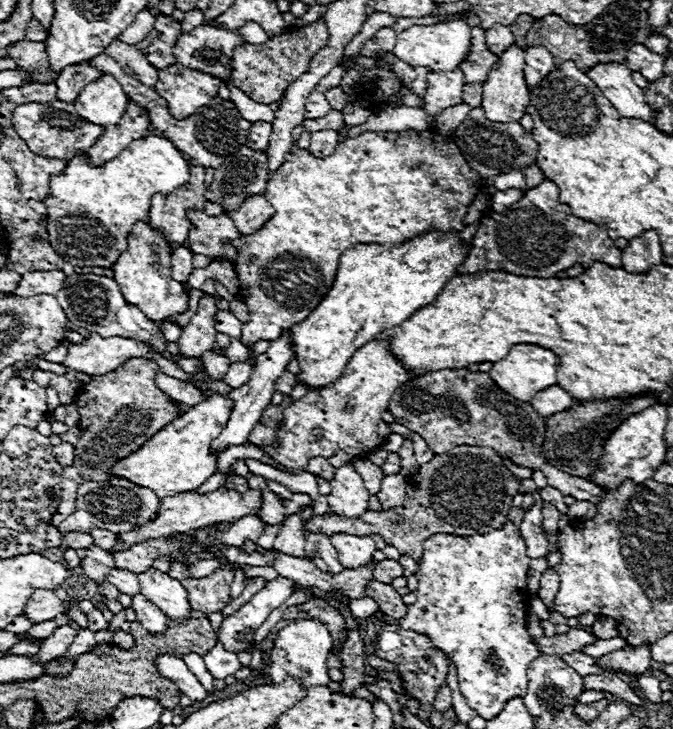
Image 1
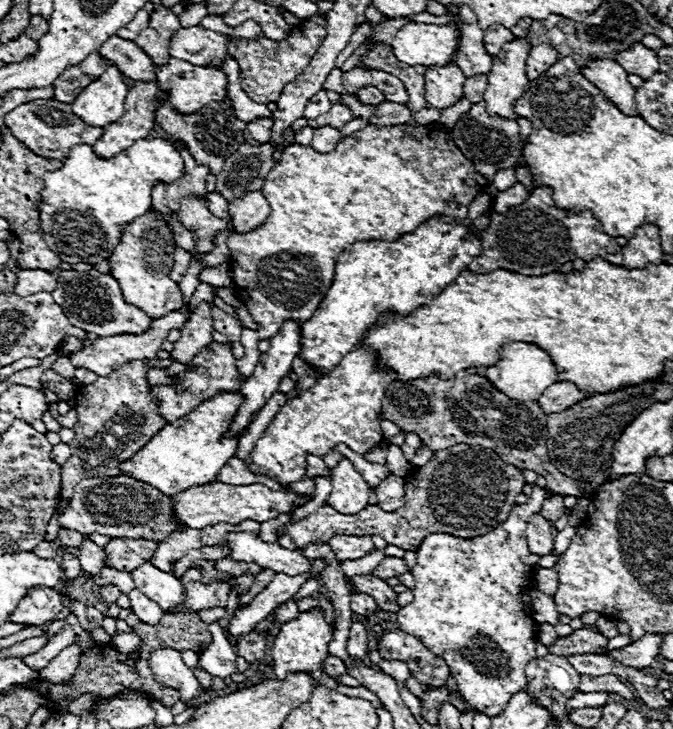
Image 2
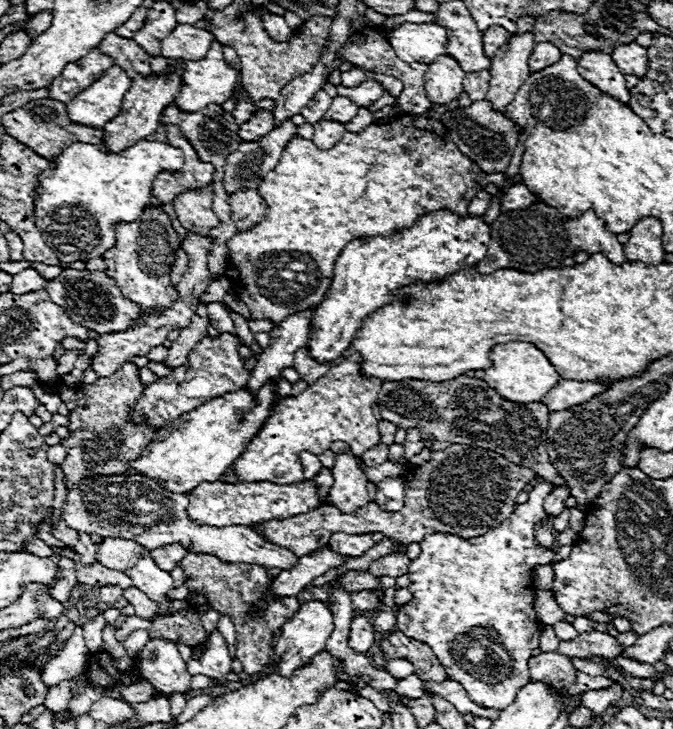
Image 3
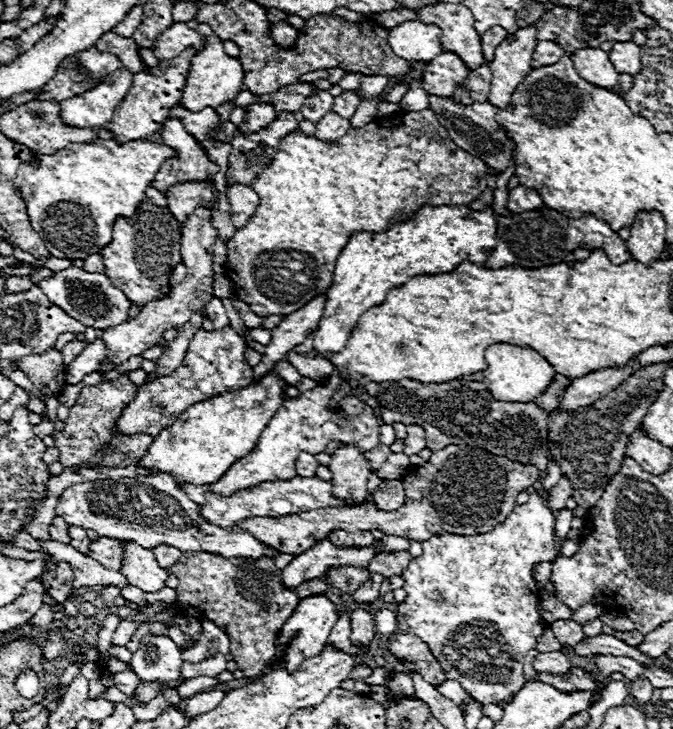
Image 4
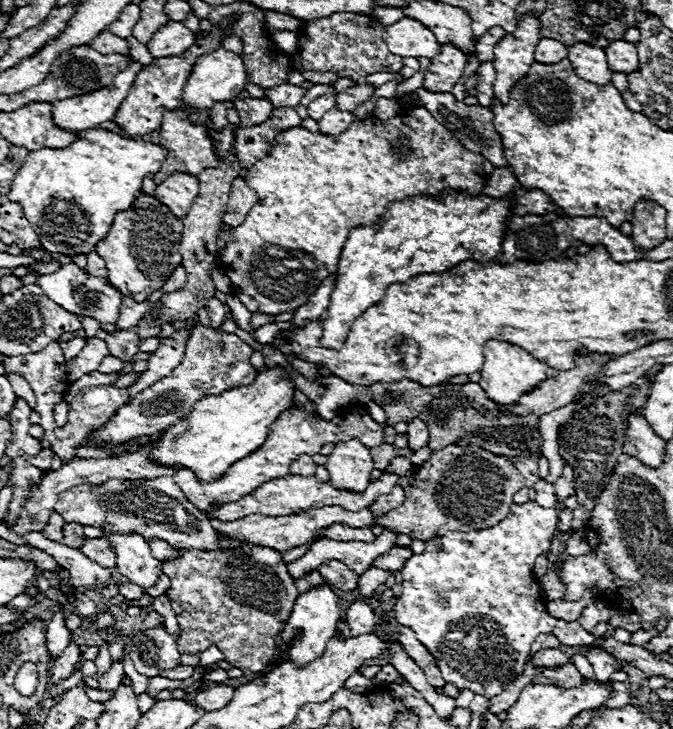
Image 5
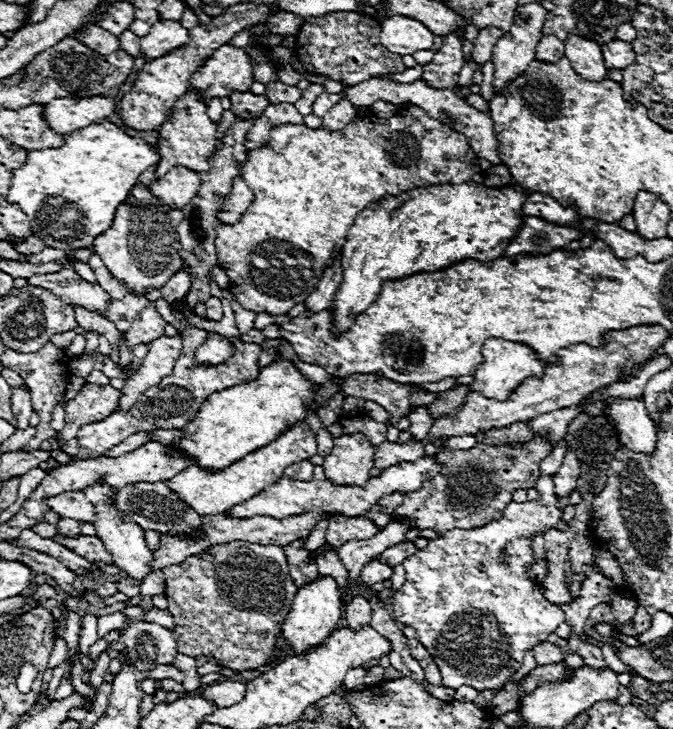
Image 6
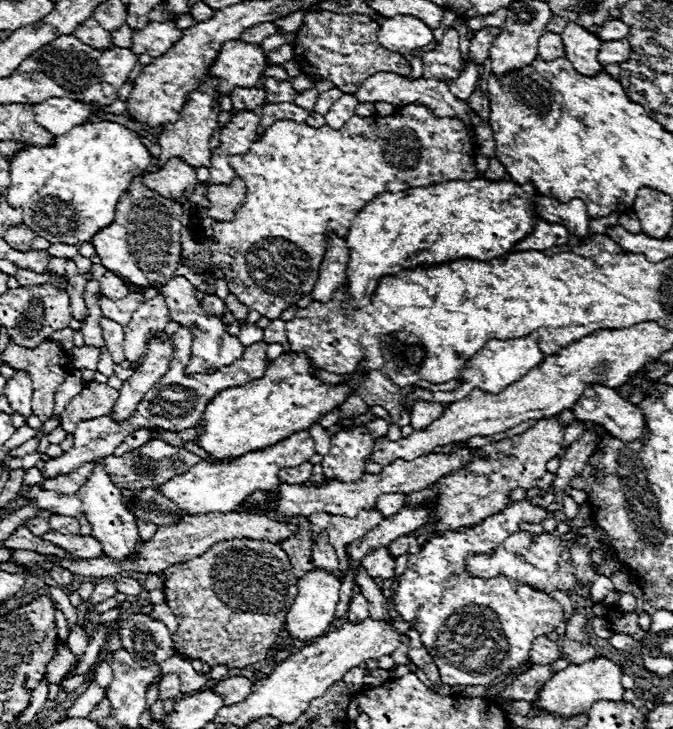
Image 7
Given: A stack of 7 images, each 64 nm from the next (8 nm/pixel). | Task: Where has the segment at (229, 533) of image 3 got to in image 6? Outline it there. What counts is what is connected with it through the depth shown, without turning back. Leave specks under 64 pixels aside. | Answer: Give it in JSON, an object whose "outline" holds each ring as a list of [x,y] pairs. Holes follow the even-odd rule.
{"outline":[[[140,482],[140,484],[130,484],[122,490],[116,490],[116,506],[132,516],[132,520],[142,528],[142,530],[156,530],[160,534],[186,534],[192,528],[200,524],[200,516],[188,508],[170,488],[168,482]],[[82,490],[80,492],[64,492],[58,496],[50,496],[46,500],[52,512],[60,514],[62,518],[72,518],[72,520],[86,520],[92,522],[94,518],[94,506],[84,498]]]}

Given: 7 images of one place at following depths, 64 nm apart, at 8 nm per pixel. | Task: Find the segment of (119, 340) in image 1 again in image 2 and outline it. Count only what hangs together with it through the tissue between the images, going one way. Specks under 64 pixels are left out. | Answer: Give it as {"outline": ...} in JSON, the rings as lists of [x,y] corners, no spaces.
{"outline":[[[186,296],[184,308],[180,308],[176,312],[168,312],[162,318],[152,318],[152,328],[148,328],[148,332],[142,332],[140,336],[106,336],[106,338],[96,338],[92,342],[92,346],[86,346],[86,348],[82,348],[78,352],[72,352],[72,364],[76,368],[80,368],[80,366],[88,368],[88,370],[92,370],[98,376],[108,376],[108,374],[112,374],[116,368],[120,368],[126,362],[144,360],[144,358],[156,358],[156,350],[160,350],[160,346],[166,340],[168,332],[172,328],[180,330],[188,322],[188,318],[190,318],[188,306],[190,306],[190,296]]]}

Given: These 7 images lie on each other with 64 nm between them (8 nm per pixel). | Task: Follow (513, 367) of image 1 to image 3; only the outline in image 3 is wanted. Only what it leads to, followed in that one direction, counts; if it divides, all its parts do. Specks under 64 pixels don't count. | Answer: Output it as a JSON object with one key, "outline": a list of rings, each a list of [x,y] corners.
{"outline":[[[508,342],[508,344],[496,344],[490,352],[490,360],[492,366],[484,376],[484,382],[494,388],[500,396],[504,396],[506,400],[512,402],[532,402],[532,400],[542,400],[552,384],[560,382],[558,372],[554,370],[554,366],[548,362],[548,358],[532,344],[528,342]]]}

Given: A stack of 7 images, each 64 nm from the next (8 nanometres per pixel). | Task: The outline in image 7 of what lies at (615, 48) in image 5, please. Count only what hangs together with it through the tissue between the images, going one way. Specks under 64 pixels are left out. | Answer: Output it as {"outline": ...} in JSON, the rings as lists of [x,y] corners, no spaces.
{"outline":[[[612,40],[612,42],[602,42],[600,46],[600,54],[598,54],[598,60],[602,66],[608,66],[608,64],[620,64],[620,62],[626,62],[630,58],[630,44],[628,40]]]}

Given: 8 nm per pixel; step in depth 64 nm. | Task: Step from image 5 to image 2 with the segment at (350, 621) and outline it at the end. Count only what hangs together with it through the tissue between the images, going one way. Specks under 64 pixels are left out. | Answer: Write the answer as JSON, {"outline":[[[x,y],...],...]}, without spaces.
{"outline":[[[356,620],[350,628],[350,638],[348,638],[348,644],[346,644],[348,652],[356,658],[366,658],[368,654],[368,628],[364,622]]]}

